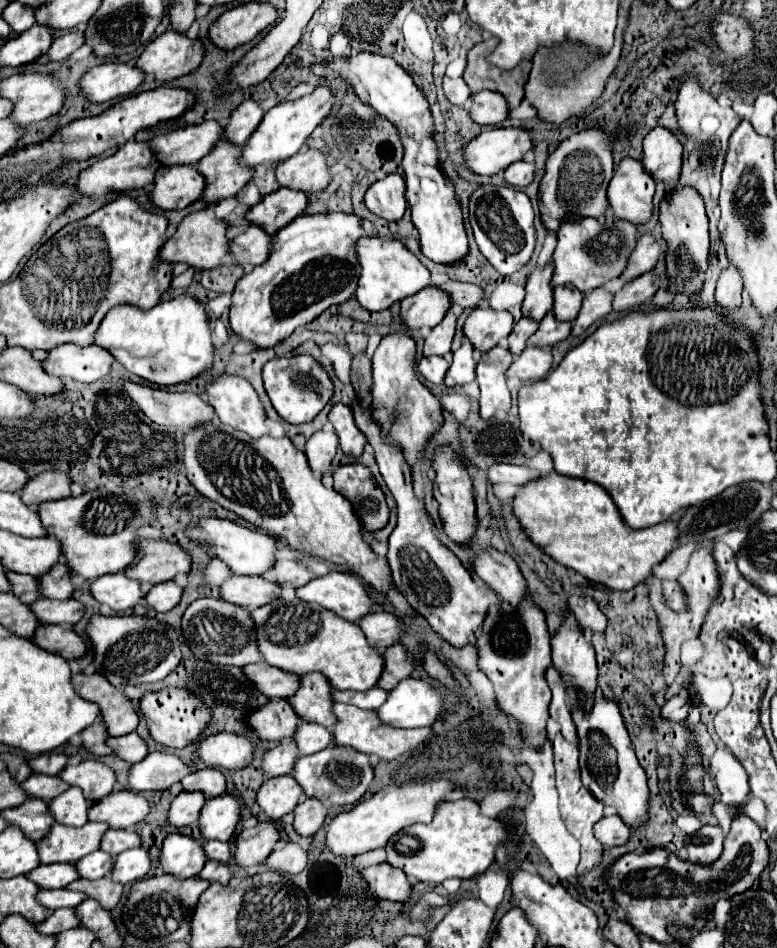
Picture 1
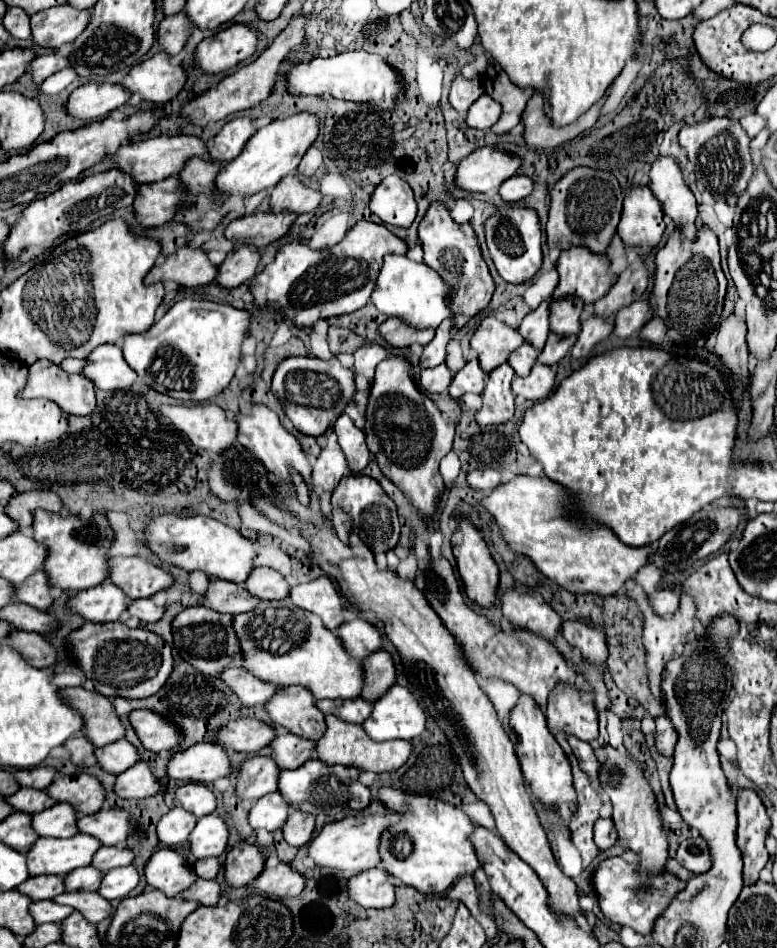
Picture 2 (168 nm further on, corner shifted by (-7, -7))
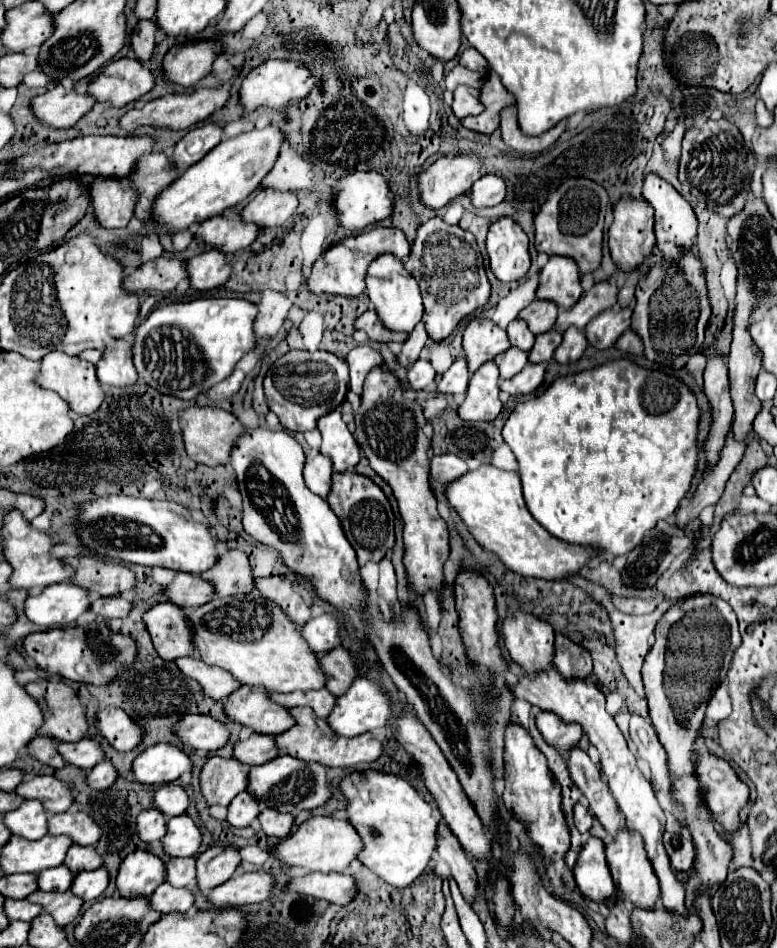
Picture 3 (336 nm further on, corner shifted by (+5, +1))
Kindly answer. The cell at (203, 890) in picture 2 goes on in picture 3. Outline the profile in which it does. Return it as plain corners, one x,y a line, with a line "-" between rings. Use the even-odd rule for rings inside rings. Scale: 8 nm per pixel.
161,883
155,893
149,897
149,905
153,911
163,915
167,913
187,913
193,905
193,893
189,889
169,887
169,883

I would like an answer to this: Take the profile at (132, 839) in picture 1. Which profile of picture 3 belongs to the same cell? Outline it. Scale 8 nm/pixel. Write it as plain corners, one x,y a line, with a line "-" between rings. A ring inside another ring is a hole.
71,845
67,851
67,857
63,861
65,867
69,867
69,871
81,873
81,871
93,871
99,869
103,863
103,859
97,855
97,851
93,847
75,847

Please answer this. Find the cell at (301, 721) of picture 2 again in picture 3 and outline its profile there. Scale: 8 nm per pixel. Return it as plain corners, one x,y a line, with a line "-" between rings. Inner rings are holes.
239,687
233,691
223,703
223,711
235,723
261,735
279,735
293,725
289,711
277,707
277,703
269,703
269,693
257,691
257,687

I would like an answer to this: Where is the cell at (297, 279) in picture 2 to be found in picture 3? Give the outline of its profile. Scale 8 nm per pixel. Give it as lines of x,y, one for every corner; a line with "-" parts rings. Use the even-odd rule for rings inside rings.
375,227
371,231
361,231
353,237
345,237
343,243
333,245
323,253
315,265
313,273
309,277
309,289
313,293
337,293
337,295
349,295
357,297
365,291
365,273
371,263
371,259
377,259
383,253
391,253
397,259
403,259
409,255
409,241
399,229
385,229
385,227

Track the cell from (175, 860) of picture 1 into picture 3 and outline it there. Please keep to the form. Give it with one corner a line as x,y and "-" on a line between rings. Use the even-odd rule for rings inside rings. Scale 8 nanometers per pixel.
133,851
119,865
117,891
123,897
149,897
165,881
163,861
149,851

